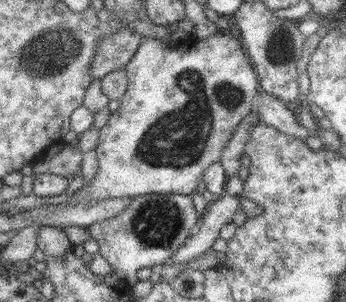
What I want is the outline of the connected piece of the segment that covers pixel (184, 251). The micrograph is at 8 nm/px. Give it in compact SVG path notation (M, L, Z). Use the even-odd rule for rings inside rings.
M224 192L215 198L207 205L192 233L184 240L176 253L173 253L173 256L162 265L184 263L204 253L206 249L210 248L214 239L219 237L220 228L232 221L232 217L238 209L241 209L238 196L228 195Z

